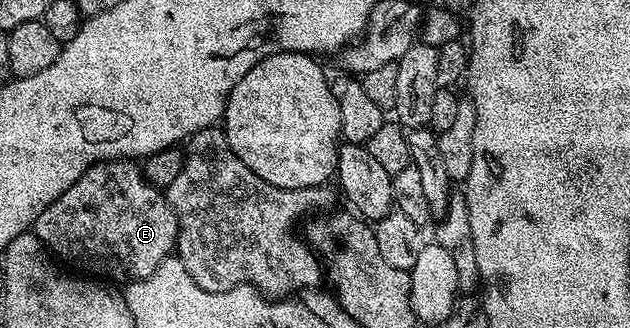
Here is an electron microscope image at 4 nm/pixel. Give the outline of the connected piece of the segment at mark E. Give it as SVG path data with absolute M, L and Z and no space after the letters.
M131 160L99 162L90 166L81 180L73 184L73 188L57 196L57 200L53 200L53 204L49 204L49 208L37 216L33 232L56 259L64 263L72 262L83 269L80 271L111 284L143 282L153 276L160 264L172 257L179 241L177 216L167 201L166 193L148 182L142 169Z

